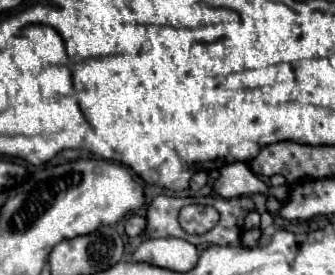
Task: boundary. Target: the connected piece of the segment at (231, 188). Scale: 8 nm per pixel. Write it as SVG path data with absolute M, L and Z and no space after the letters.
M230 163L220 171L220 177L214 183L214 191L224 199L258 193L273 195L283 204L288 199L290 186L268 187L248 169L246 163Z

